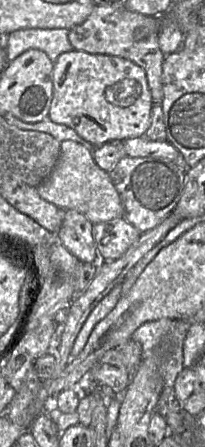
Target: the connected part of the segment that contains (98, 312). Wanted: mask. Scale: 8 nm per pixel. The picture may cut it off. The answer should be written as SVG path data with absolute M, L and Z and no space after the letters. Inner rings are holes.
M121 283L114 286L91 310L74 340L68 362L73 361L80 354L96 324L115 307L120 298Z

